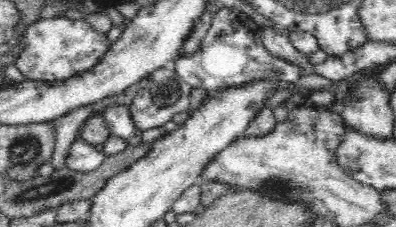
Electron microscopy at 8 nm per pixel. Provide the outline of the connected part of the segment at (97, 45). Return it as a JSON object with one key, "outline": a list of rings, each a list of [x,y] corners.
{"outline":[[[68,17],[37,19],[23,32],[25,48],[16,58],[16,67],[34,81],[65,80],[89,70],[110,47],[107,34],[95,30],[87,21]]]}

